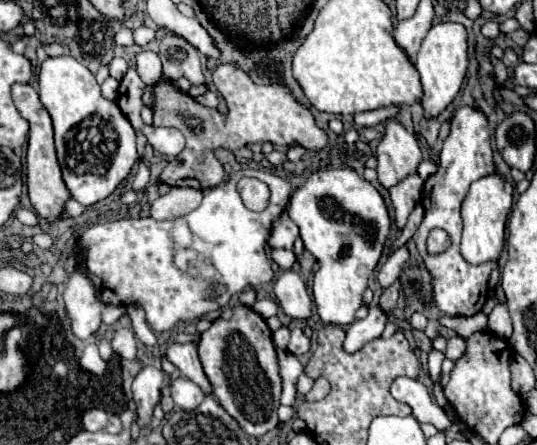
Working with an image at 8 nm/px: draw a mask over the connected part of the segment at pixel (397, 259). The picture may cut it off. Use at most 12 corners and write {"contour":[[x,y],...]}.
{"contour":[[398,249],[382,265],[378,283],[382,291],[398,279],[408,249]]}

